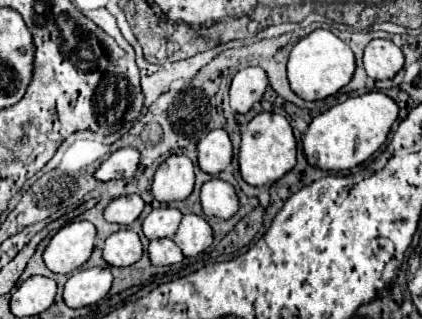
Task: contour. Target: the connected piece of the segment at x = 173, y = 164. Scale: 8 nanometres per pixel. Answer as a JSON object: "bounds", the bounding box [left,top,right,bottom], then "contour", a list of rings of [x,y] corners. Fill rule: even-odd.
{"bounds":[151,154,193,202],"contour":[[[173,154],[157,168],[151,184],[151,194],[159,202],[185,200],[193,192],[193,184],[193,162],[183,154]]]}

